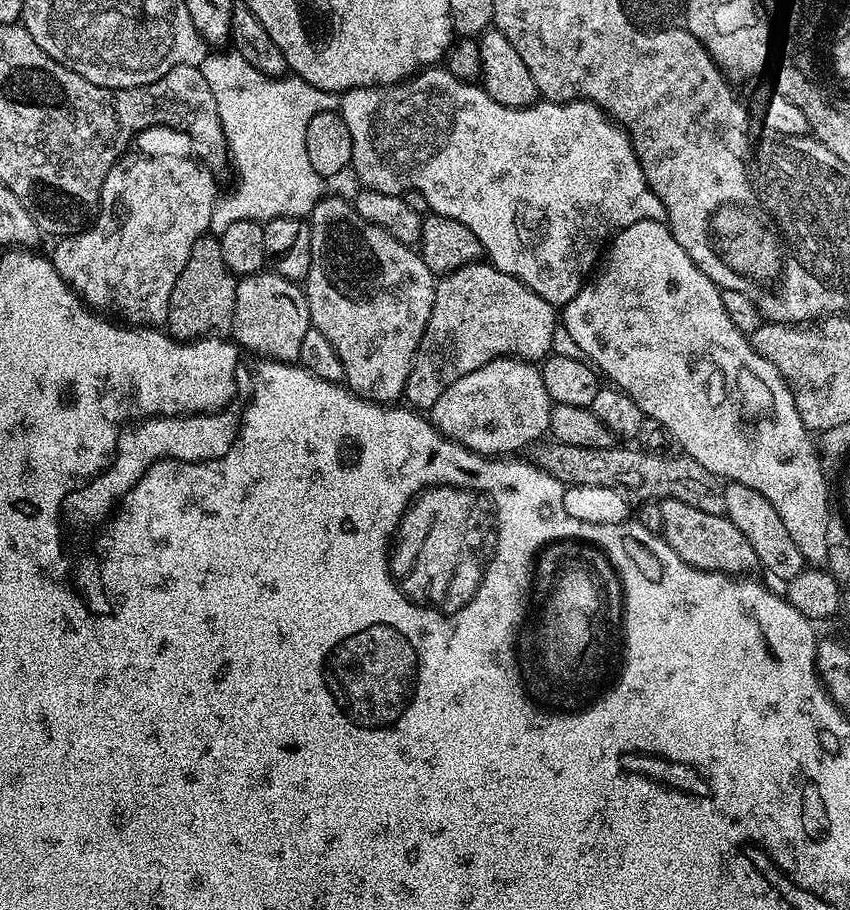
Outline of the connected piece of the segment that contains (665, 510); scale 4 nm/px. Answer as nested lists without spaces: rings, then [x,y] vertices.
[[[677,500],[659,501],[664,523],[664,541],[686,562],[703,572],[726,572],[729,574],[752,574],[757,571],[758,561],[750,538],[730,522],[727,515],[706,514],[706,510],[697,510],[686,506],[686,502]]]

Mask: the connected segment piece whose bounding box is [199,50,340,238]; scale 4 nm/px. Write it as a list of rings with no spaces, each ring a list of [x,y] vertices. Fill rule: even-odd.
[[[216,50],[199,65],[201,74],[218,102],[218,118],[228,138],[231,159],[236,159],[240,181],[233,192],[219,197],[210,218],[211,235],[219,238],[230,222],[265,222],[283,216],[307,217],[325,195],[325,181],[310,166],[306,154],[306,128],[319,112],[335,112],[340,96],[318,90],[301,76],[267,76],[254,70],[235,50]]]

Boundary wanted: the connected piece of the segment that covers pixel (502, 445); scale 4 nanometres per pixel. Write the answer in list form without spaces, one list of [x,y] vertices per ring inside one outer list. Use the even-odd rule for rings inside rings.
[[[500,356],[497,360],[486,362],[486,366],[478,366],[478,370],[470,370],[466,378],[458,378],[454,386],[449,386],[438,397],[438,402],[434,402],[430,419],[438,431],[454,442],[480,456],[496,458],[501,454],[515,453],[512,452],[515,448],[520,448],[531,440],[543,441],[548,432],[552,405],[550,394],[546,394],[546,382],[542,382],[542,374],[535,363],[514,356]]]

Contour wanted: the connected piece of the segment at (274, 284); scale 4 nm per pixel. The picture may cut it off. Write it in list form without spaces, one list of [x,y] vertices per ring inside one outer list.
[[[261,270],[237,279],[230,332],[245,353],[266,360],[281,360],[283,364],[297,363],[302,338],[306,338],[311,322],[307,291],[297,281],[273,270]]]

